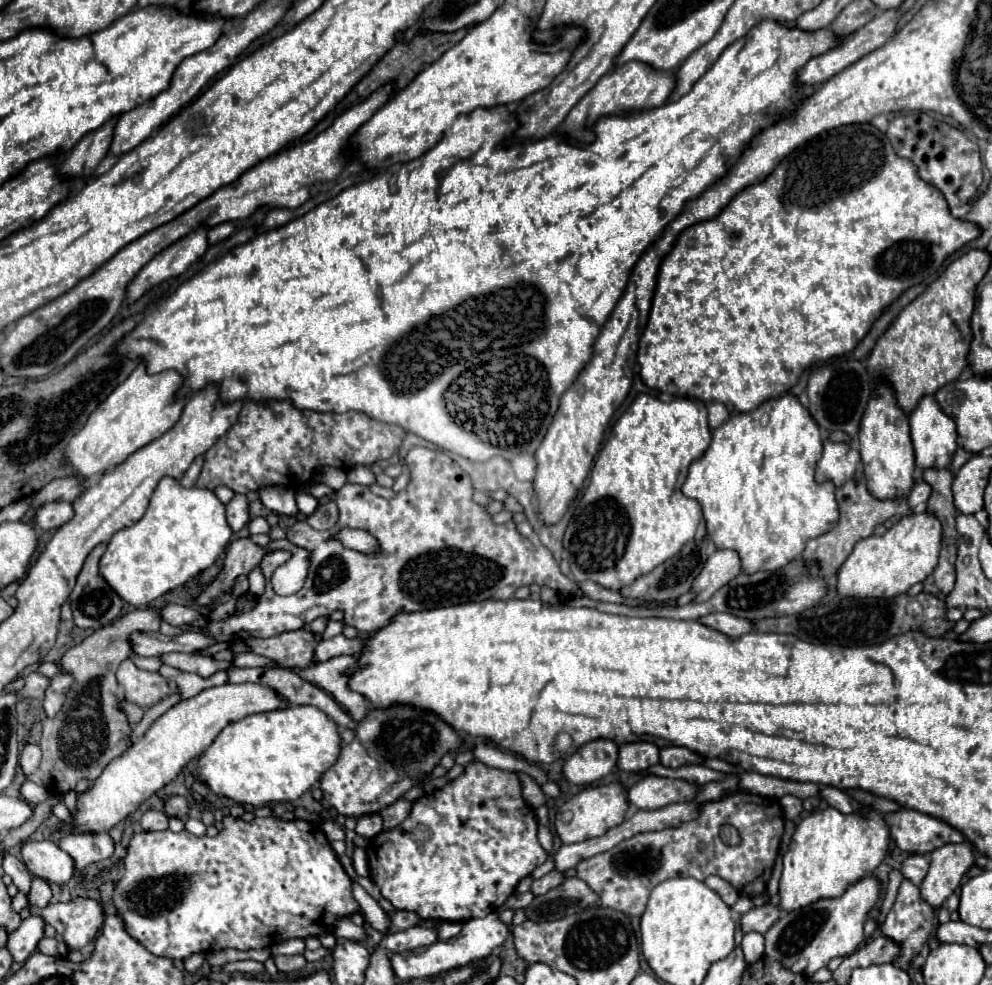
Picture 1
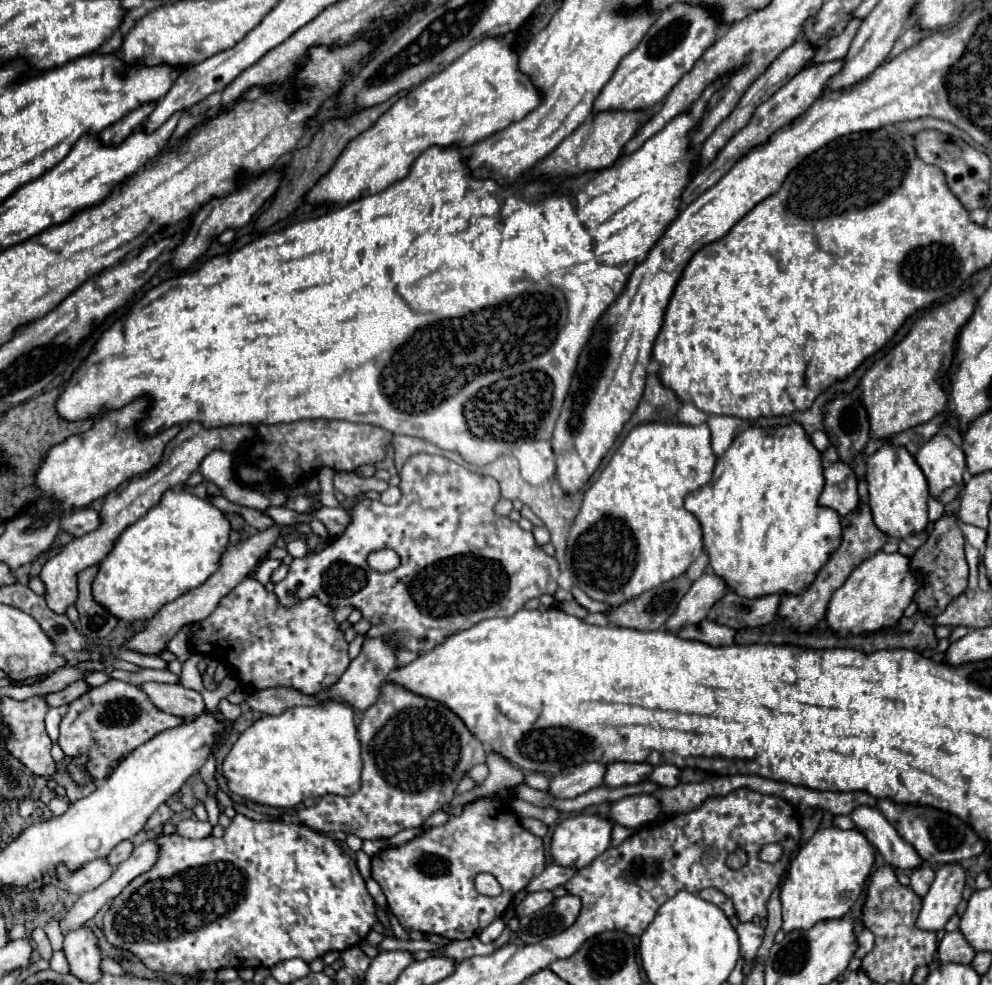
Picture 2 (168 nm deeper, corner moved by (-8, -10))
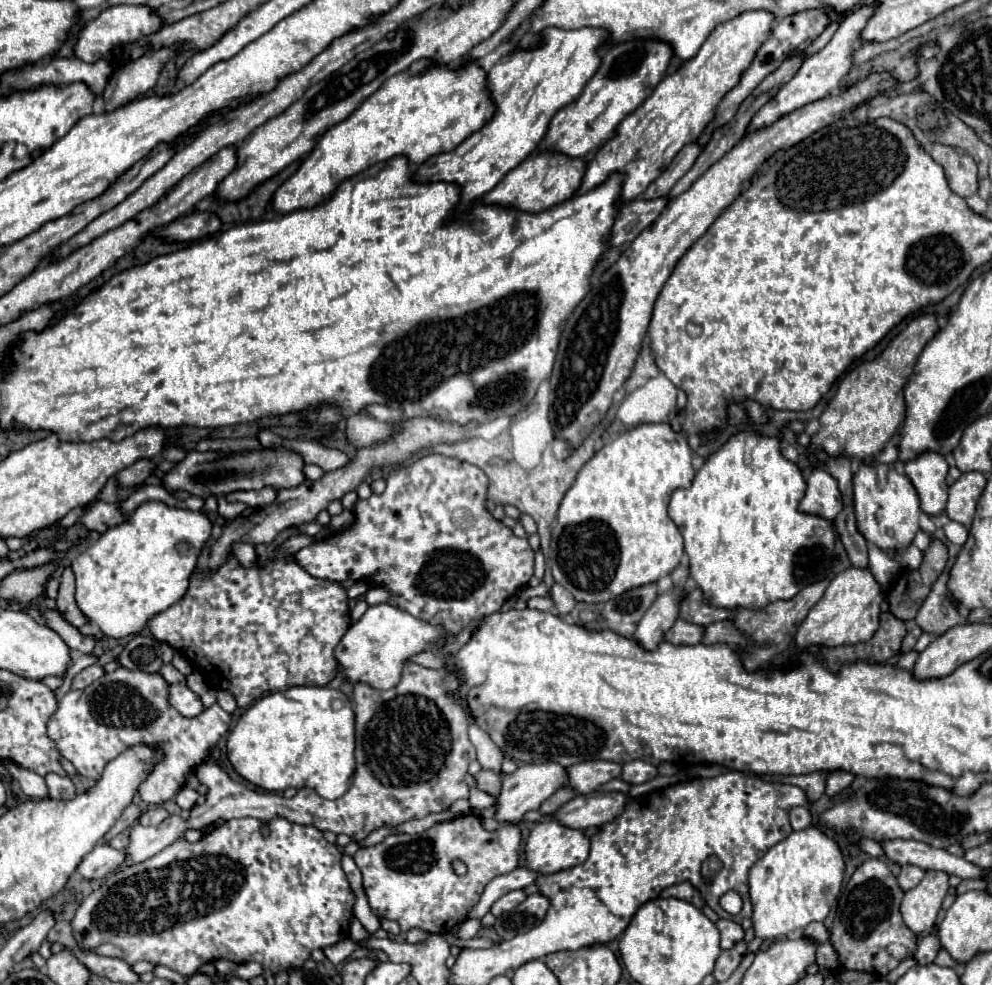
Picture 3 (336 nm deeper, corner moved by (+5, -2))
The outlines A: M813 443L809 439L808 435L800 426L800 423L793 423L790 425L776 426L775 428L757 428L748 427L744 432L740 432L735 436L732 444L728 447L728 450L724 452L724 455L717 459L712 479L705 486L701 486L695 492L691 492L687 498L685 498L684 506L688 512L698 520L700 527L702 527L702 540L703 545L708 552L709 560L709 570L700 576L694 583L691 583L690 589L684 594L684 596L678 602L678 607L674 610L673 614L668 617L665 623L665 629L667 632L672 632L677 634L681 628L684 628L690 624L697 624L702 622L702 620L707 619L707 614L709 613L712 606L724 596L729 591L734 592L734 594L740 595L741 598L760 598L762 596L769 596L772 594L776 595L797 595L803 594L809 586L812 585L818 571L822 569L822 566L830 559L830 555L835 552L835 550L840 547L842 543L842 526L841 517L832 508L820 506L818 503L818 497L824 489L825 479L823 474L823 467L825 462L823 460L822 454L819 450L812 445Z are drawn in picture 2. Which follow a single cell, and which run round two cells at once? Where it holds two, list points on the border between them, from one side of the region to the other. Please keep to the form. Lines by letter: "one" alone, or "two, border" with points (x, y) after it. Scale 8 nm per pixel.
A: two, border (709, 570), (712, 570), (723, 581), (728, 591)

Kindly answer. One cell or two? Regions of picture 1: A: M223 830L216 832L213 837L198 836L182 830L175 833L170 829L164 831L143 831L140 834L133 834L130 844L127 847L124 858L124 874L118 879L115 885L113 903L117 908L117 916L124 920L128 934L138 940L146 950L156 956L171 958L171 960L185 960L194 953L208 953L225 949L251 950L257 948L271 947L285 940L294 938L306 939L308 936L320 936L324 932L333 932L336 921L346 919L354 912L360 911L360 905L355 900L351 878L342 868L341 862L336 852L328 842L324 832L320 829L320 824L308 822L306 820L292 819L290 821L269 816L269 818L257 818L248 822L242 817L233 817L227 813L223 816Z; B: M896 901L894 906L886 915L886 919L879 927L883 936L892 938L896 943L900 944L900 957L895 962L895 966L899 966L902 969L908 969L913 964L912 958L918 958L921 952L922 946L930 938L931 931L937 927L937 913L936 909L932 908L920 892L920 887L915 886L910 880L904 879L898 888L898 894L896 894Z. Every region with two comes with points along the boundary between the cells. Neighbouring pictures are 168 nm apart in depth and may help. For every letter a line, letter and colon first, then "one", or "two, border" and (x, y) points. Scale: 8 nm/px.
A: one
B: one

